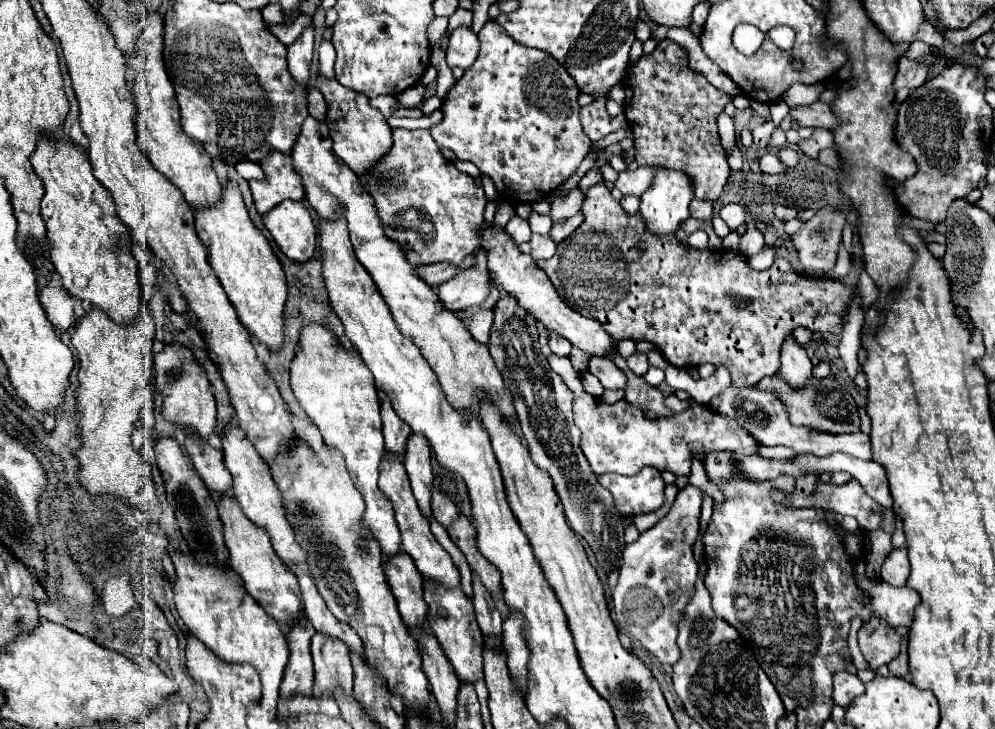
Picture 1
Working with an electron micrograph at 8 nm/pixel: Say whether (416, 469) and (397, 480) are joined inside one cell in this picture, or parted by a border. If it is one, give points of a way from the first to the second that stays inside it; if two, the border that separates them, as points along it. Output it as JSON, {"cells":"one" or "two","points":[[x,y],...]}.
{"cells":"two","points":[[402,460],[420,511],[425,518],[430,519]]}

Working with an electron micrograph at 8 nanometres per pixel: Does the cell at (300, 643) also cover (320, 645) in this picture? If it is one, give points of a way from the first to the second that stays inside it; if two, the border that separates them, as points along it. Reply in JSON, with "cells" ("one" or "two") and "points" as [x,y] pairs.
{"cells":"two","points":[[312,697],[315,681],[315,669],[313,657],[311,654],[311,638],[316,633]]}

